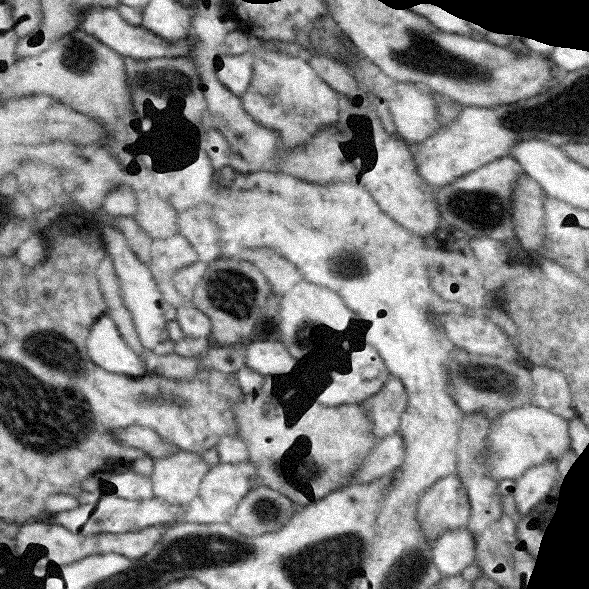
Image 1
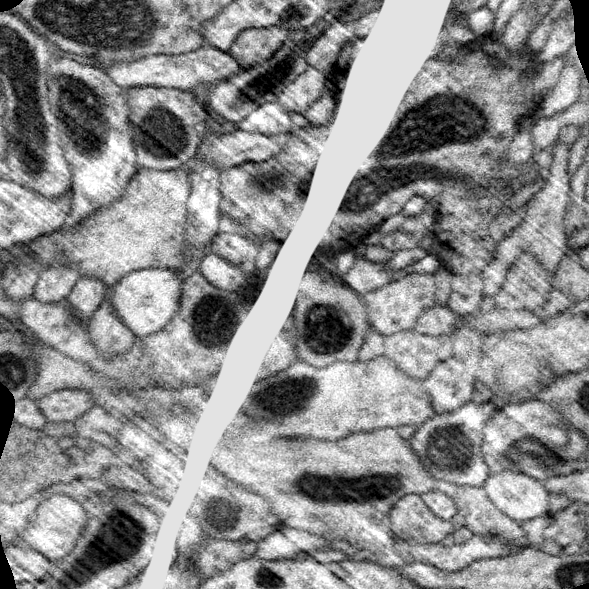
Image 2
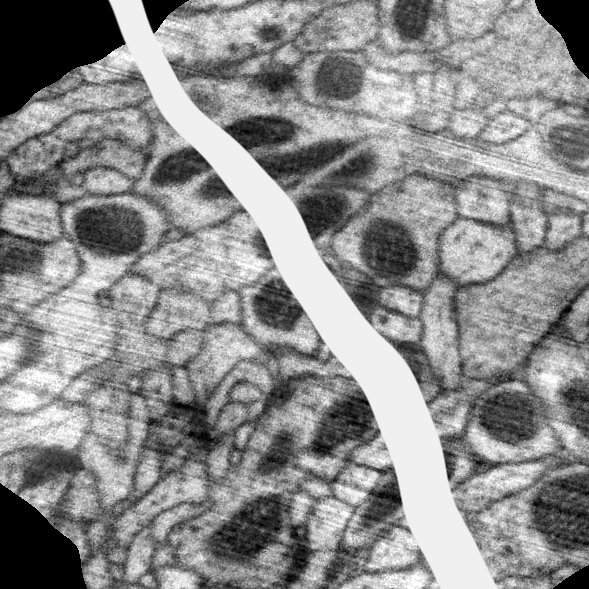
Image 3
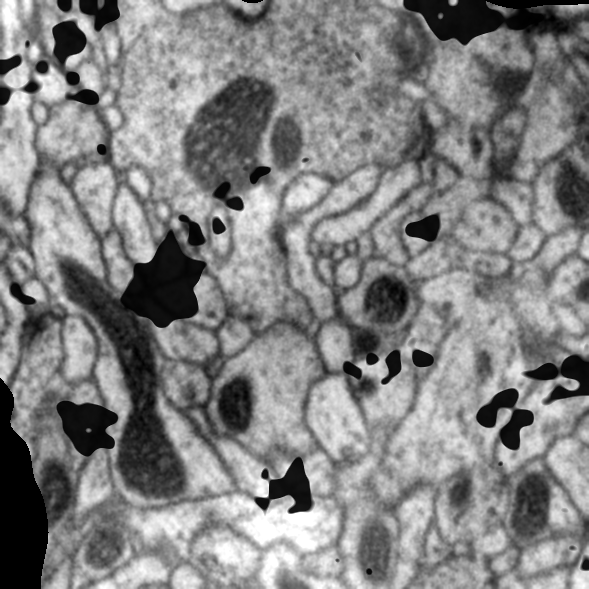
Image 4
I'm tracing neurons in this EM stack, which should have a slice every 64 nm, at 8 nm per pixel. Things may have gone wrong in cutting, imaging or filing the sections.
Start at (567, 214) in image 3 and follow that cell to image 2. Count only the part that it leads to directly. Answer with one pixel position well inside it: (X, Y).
(55, 283)

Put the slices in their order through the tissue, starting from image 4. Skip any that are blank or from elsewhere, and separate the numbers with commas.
4, 1, 2, 3

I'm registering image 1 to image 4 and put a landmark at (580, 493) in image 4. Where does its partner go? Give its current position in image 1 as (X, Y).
(467, 156)

